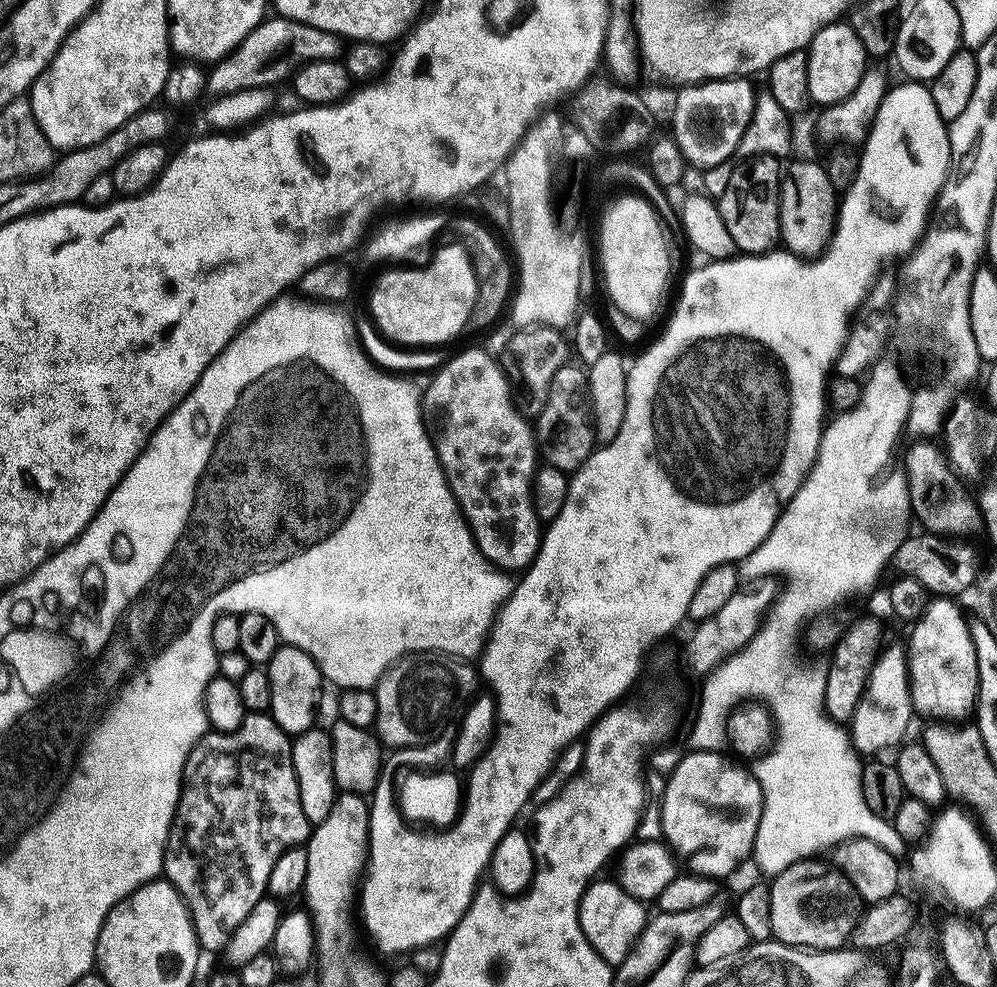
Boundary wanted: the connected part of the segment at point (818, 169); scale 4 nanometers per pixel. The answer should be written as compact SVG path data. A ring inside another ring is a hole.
M800 160L797 164L787 165L780 181L780 240L783 247L793 252L797 258L820 258L832 243L838 215L838 189L828 177L828 169L823 163L815 164L812 160Z

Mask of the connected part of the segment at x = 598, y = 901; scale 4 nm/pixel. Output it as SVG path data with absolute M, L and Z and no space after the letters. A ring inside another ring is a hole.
M593 879L585 892L578 898L578 919L582 926L582 934L586 934L586 942L594 946L594 950L607 964L617 966L626 958L631 948L643 931L650 917L645 901L636 900L615 879Z

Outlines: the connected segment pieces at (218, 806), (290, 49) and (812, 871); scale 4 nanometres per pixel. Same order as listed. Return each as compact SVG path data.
M253 712L245 715L242 726L238 726L238 730L233 732L209 731L192 747L192 753L189 754L184 767L184 782L180 785L180 801L172 819L172 829L168 832L168 844L164 847L162 872L184 899L184 905L188 907L188 914L192 917L196 940L205 953L219 953L228 944L228 939L237 926L252 913L254 906L258 906L260 900L265 899L270 882L270 870L274 870L274 862L278 862L278 858L282 858L286 850L307 845L309 835L310 825L306 814L302 814L302 798L298 790L298 778L294 774L292 740L289 733L283 732L278 726L274 717L263 712Z
M265 18L254 30L250 30L250 34L246 34L246 38L238 47L231 52L229 56L225 56L223 60L215 61L213 72L209 71L206 76L206 88L212 94L227 94L229 92L241 92L246 88L268 88L276 84L284 76L284 67L287 64L296 64L295 66L303 66L305 64L313 64L315 60L340 60L342 56L342 48L340 52L340 44L342 37L334 34L330 30L318 30L318 26L306 26L302 22L294 22L293 20L285 20L283 18Z
M800 860L779 872L771 881L770 922L772 934L781 944L830 952L849 943L862 915L862 901L850 878L839 868Z

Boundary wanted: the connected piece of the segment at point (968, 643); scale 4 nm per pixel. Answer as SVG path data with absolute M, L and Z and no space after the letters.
M936 598L928 605L920 620L911 625L912 637L906 643L908 657L908 689L912 692L912 706L932 722L964 722L973 715L980 695L978 658L974 654L974 642L968 629L969 621L964 620L957 601L952 598Z

